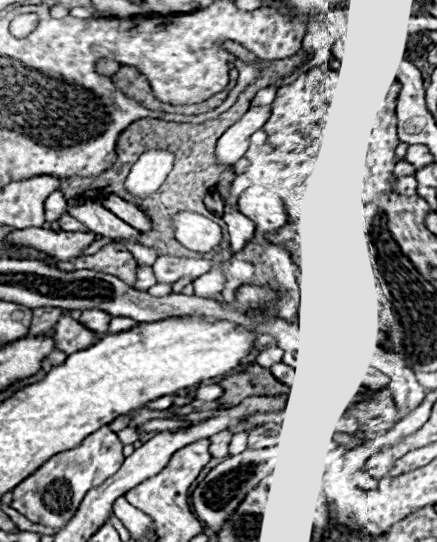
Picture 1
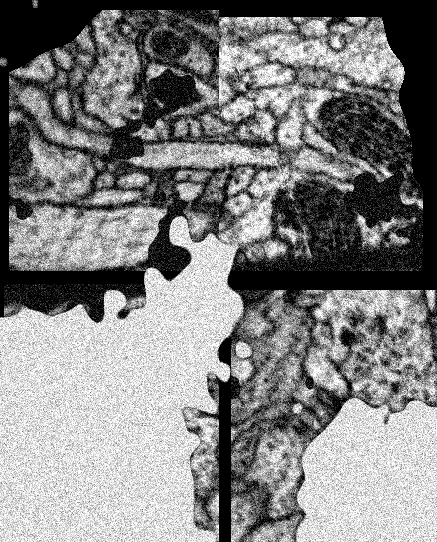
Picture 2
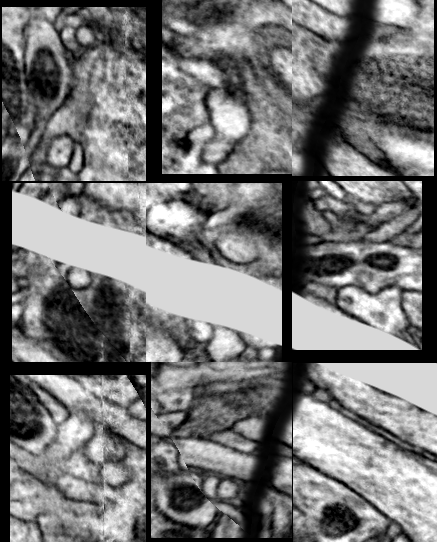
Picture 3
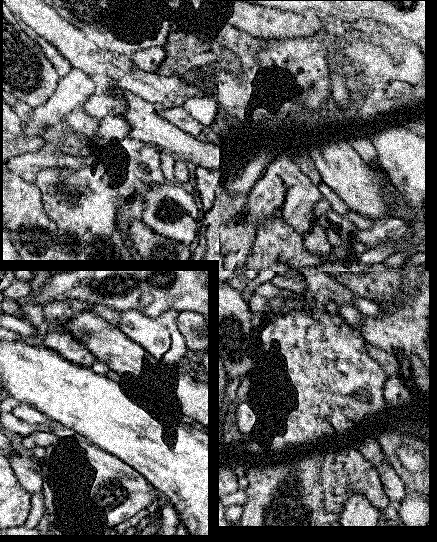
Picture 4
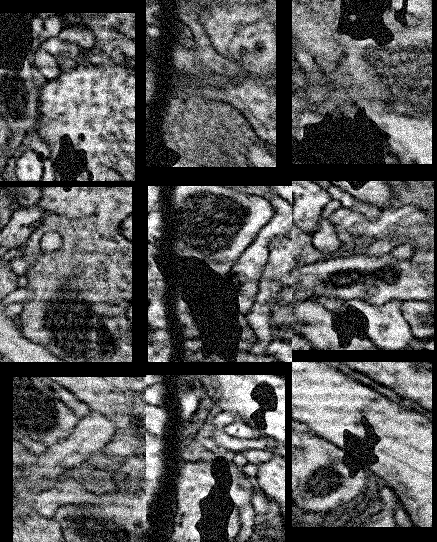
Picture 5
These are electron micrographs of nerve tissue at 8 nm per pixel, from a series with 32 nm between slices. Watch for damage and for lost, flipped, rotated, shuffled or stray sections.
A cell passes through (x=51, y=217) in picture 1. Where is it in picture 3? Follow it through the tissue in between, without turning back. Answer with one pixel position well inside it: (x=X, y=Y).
(x=331, y=188)

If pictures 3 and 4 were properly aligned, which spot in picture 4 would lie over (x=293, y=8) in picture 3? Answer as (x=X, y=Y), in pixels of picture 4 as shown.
(x=248, y=21)

